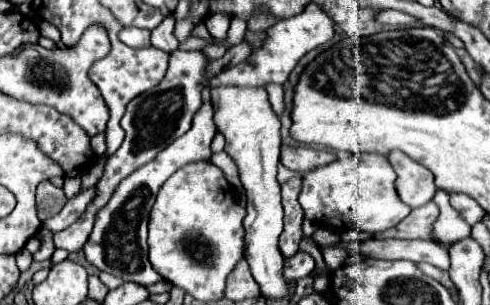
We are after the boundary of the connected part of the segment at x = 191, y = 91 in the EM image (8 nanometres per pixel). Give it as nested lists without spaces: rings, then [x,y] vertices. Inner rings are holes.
[[[176,50],[170,54],[170,64],[168,64],[168,72],[166,72],[164,80],[160,80],[160,84],[156,84],[156,88],[150,88],[148,92],[142,92],[140,96],[136,96],[134,100],[128,102],[126,114],[122,118],[122,128],[126,130],[126,138],[124,138],[120,150],[116,150],[112,156],[108,156],[108,160],[104,164],[104,174],[96,184],[96,196],[88,204],[88,208],[80,216],[80,220],[76,220],[66,230],[54,232],[56,248],[66,248],[68,252],[80,252],[94,228],[96,214],[100,212],[100,208],[104,208],[104,204],[108,204],[116,186],[126,176],[130,176],[134,170],[138,170],[140,166],[154,160],[156,154],[162,152],[166,146],[170,146],[176,138],[180,138],[182,134],[188,132],[192,116],[196,114],[196,110],[200,108],[200,102],[202,102],[206,64],[208,64],[208,60],[204,54],[200,56],[200,52]]]

